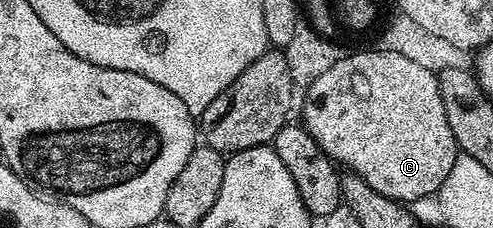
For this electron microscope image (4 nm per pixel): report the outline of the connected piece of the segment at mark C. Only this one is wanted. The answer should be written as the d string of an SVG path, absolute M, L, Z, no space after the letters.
M385 47L366 49L363 53L350 51L346 58L340 59L338 63L334 63L332 67L328 68L328 71L324 71L319 78L315 79L312 85L308 87L304 98L304 113L306 113L304 126L312 135L314 142L328 154L331 161L339 166L347 165L350 168L347 170L353 176L364 179L364 183L368 183L368 187L372 187L372 191L376 191L382 197L403 203L418 201L421 197L433 198L437 194L438 188L444 183L444 179L448 179L448 171L452 171L452 163L456 163L460 150L456 139L452 135L452 127L448 127L448 115L444 111L444 103L440 99L438 78L435 70L429 64L413 62L407 56L400 55L396 51Z

